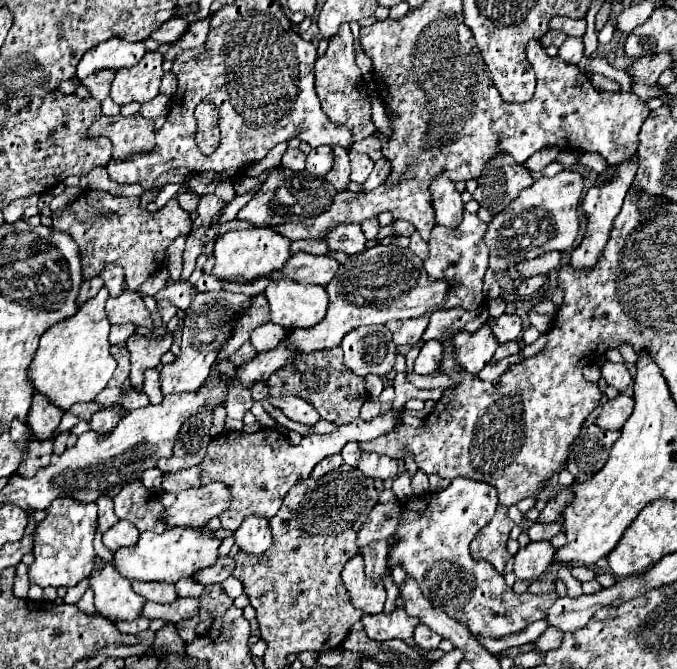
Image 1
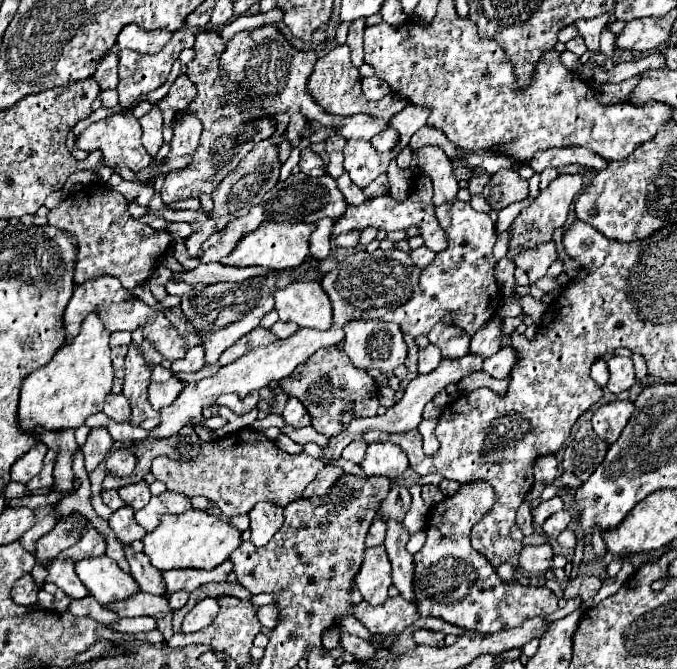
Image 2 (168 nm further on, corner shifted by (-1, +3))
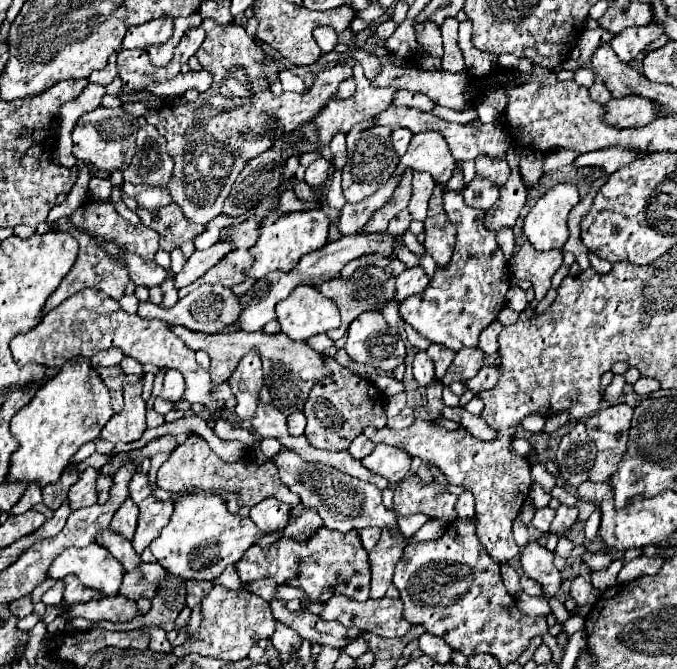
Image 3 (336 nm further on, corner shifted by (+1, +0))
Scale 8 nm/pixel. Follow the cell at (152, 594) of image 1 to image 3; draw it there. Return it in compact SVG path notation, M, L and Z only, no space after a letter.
M107 529L107 533L99 533L99 539L95 543L109 549L109 553L123 565L125 571L135 571L141 565L141 557L135 553L131 541L127 541L125 537L119 537L111 529Z

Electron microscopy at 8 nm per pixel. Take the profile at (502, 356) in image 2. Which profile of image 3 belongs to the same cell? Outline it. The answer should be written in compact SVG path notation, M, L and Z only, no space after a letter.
M485 365L481 367L481 371L471 377L467 381L467 387L477 395L479 391L485 391L485 389L493 389L499 381L499 375L501 375L501 367L499 365Z

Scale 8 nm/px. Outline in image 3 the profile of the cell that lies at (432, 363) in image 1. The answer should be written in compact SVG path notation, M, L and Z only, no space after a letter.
M417 351L415 353L415 359L411 363L413 367L413 375L415 375L415 381L419 385L429 385L435 377L435 365L431 365L431 357L427 357L425 351Z

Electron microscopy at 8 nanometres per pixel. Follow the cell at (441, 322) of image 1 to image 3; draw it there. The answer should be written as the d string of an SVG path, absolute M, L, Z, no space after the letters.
M431 343L429 349L427 349L427 355L433 359L435 363L435 375L441 379L445 375L445 371L449 369L449 365L453 363L455 359L455 351L439 345L439 343Z

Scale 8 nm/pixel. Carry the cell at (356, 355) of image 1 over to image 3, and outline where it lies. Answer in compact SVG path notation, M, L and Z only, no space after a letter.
M367 311L367 313L363 313L363 317L357 317L349 325L345 351L349 353L349 357L353 361L371 365L371 367L375 367L377 371L383 371L383 373L391 373L397 365L401 365L405 361L405 343L403 343L403 337L399 335L397 329L393 329L393 327L389 327L385 323L381 311Z

